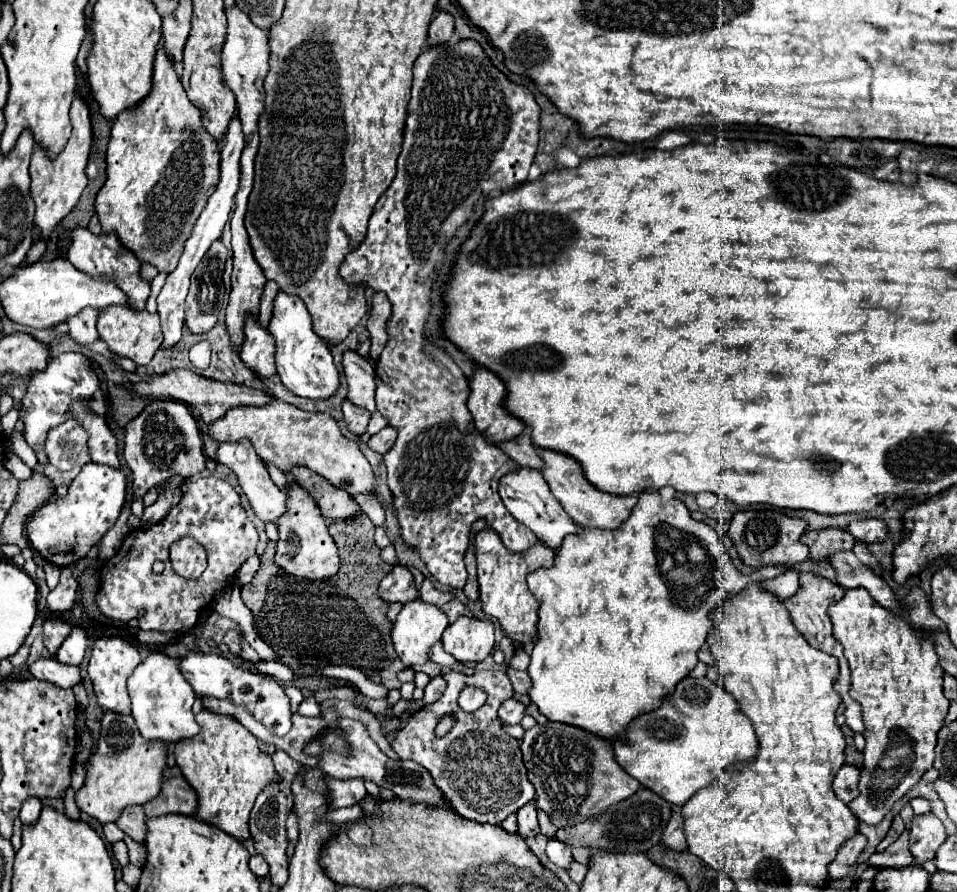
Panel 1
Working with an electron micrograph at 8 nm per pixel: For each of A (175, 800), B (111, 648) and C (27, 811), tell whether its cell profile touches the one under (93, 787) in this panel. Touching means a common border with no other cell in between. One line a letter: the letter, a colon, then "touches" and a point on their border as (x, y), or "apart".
A: touches (156, 796)
B: touches (118, 712)
C: apart

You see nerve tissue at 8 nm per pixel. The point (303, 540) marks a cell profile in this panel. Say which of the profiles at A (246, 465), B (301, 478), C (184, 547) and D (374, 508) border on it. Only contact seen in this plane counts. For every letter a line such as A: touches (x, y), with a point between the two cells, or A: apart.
A: touches (285, 506)
B: touches (313, 499)
C: apart
D: apart

